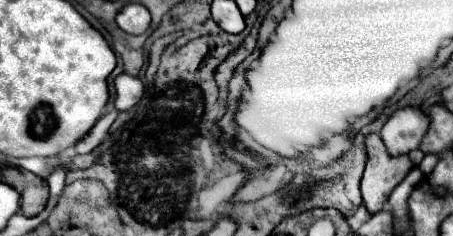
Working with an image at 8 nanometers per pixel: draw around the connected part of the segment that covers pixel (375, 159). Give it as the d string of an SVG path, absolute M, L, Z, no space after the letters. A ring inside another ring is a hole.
M376 133L366 137L366 151L368 163L362 177L362 199L366 209L374 215L384 207L392 189L410 173L414 163L408 155L392 157Z

